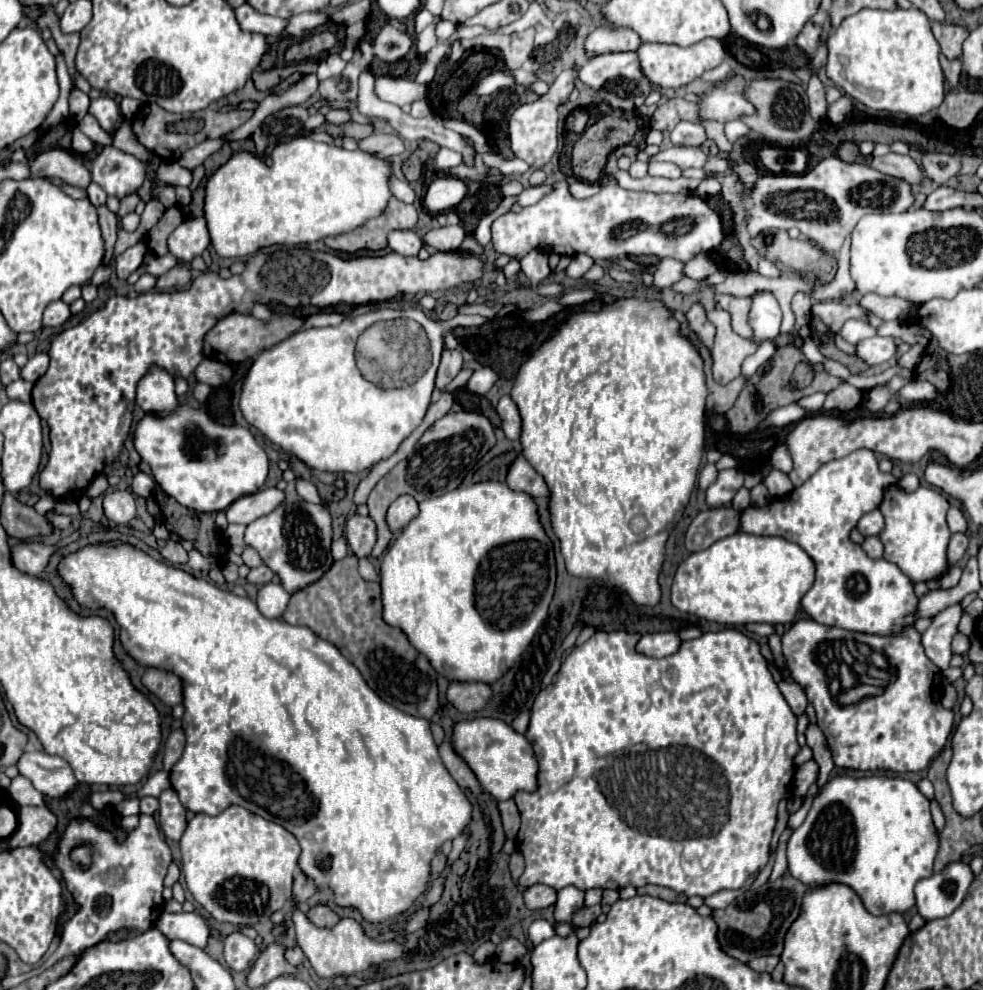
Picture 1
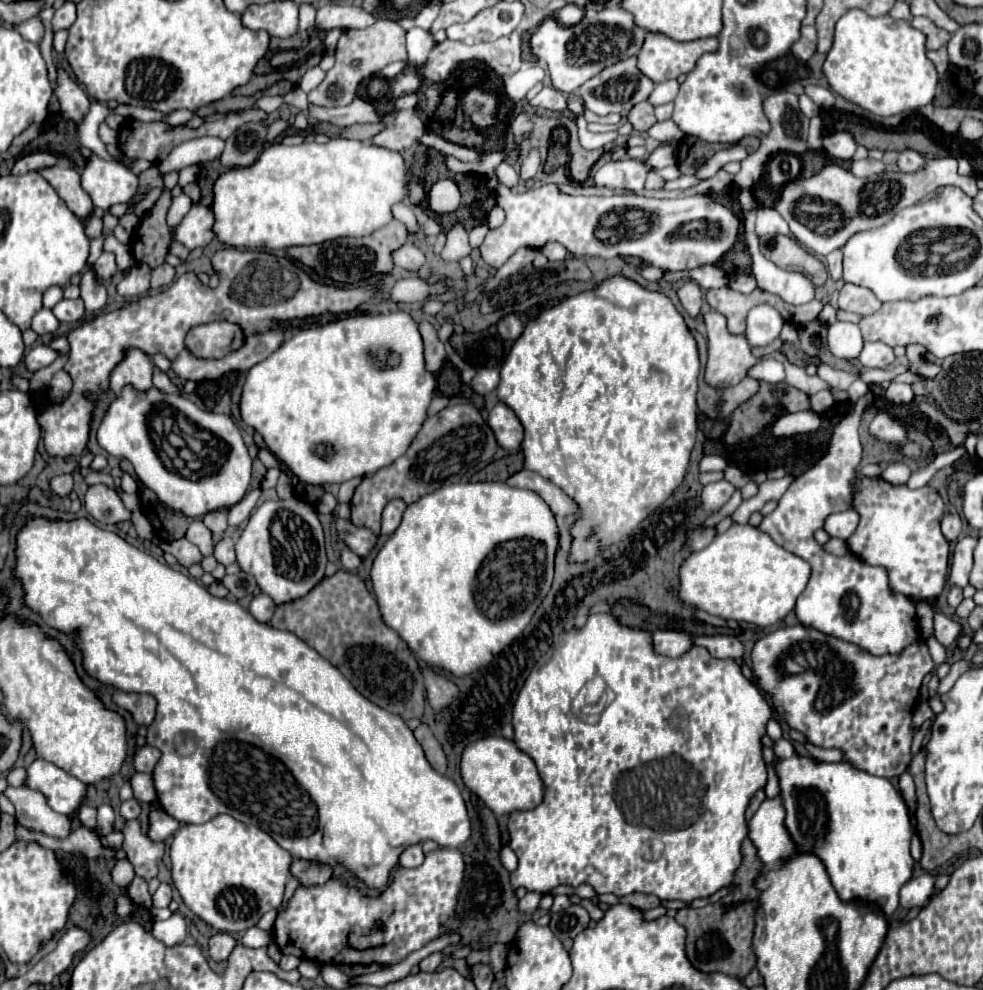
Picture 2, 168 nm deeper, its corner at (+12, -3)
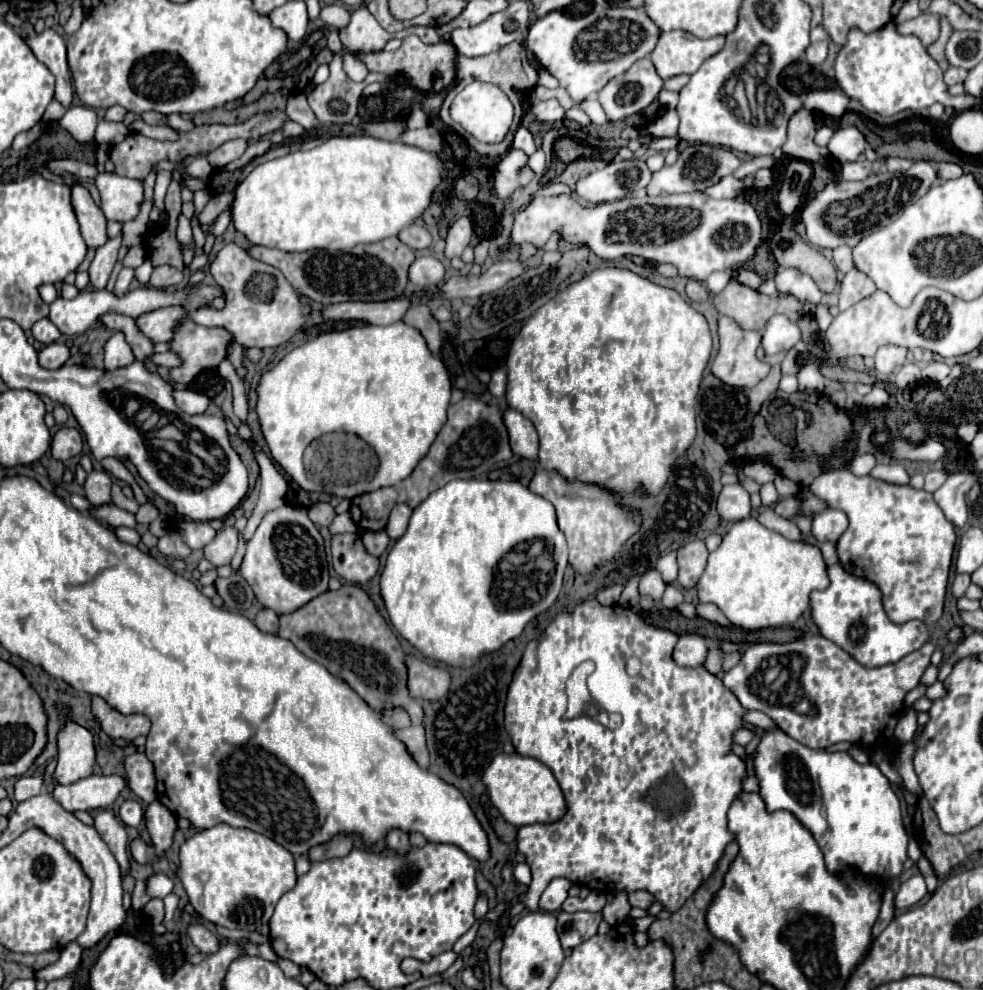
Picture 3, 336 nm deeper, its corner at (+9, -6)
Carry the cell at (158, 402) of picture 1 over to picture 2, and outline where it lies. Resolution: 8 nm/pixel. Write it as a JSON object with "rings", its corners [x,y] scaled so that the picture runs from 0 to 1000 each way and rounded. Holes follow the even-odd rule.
{"rings":[[[131,353],[131,357],[127,357],[127,361],[119,367],[119,373],[115,373],[111,389],[117,399],[121,399],[125,389],[129,387],[133,387],[141,395],[150,395],[156,391],[154,379],[156,379],[156,369],[152,359],[143,357],[143,353]]]}

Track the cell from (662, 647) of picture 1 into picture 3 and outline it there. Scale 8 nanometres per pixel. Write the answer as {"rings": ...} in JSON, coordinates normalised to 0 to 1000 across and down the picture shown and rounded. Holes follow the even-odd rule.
{"rings":[[[696,640],[686,655],[686,669],[690,673],[712,673],[718,667],[720,648],[708,640]]]}

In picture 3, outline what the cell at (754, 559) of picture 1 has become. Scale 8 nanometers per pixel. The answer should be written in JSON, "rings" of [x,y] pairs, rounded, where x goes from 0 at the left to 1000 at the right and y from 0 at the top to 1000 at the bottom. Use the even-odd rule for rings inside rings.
{"rings":[[[759,523],[747,527],[734,549],[722,558],[708,598],[714,610],[728,610],[747,632],[773,636],[810,628],[822,614],[824,598],[838,596],[840,592],[840,570],[832,552],[804,547],[775,531],[769,523]]]}

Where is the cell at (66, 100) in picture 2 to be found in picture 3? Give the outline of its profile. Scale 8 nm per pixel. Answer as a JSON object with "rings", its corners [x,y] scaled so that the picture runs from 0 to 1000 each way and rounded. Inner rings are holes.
{"rings":[[[26,24],[20,28],[20,36],[26,40],[26,44],[33,48],[35,57],[49,67],[49,71],[57,79],[57,95],[55,99],[65,107],[71,109],[75,101],[73,91],[73,77],[67,63],[67,44],[61,34],[47,28],[43,34],[33,32],[33,24]]]}

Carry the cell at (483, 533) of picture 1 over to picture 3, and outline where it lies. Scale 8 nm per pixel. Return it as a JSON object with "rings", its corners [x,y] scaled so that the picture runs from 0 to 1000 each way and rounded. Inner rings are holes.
{"rings":[[[460,485],[456,487],[452,493],[439,497],[425,513],[421,513],[419,521],[417,521],[417,529],[415,535],[409,543],[403,545],[403,549],[399,552],[399,556],[395,558],[395,566],[393,572],[389,576],[387,582],[387,598],[389,598],[389,606],[393,610],[395,622],[399,632],[405,636],[405,640],[409,644],[413,644],[423,657],[427,657],[433,665],[444,667],[444,669],[452,669],[456,673],[468,673],[468,675],[478,675],[482,673],[492,661],[505,659],[509,657],[517,646],[525,644],[531,640],[533,632],[547,622],[549,618],[557,616],[570,594],[572,594],[572,582],[574,582],[574,574],[578,570],[578,547],[576,541],[572,539],[572,535],[566,529],[566,517],[562,513],[562,509],[557,505],[553,505],[551,501],[545,501],[543,497],[537,497],[535,491],[531,491],[529,487],[501,487],[501,485]],[[507,578],[507,612],[503,610],[503,602],[505,596],[503,592],[503,582]]]}

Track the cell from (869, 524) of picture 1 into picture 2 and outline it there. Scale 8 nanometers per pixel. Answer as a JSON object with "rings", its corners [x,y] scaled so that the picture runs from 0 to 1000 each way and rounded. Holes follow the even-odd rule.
{"rings":[[[868,514],[856,516],[856,518],[845,518],[839,528],[837,534],[843,542],[854,542],[854,544],[864,544],[866,538],[872,534],[874,528],[874,520]]]}

